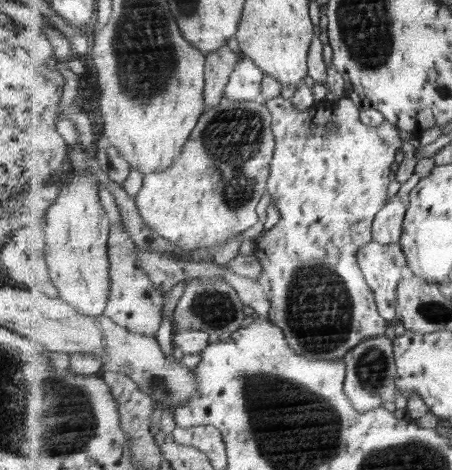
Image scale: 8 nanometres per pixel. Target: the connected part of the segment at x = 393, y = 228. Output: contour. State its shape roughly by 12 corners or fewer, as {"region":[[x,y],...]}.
{"region":[[389,198],[375,217],[372,240],[399,243],[407,211]]}

